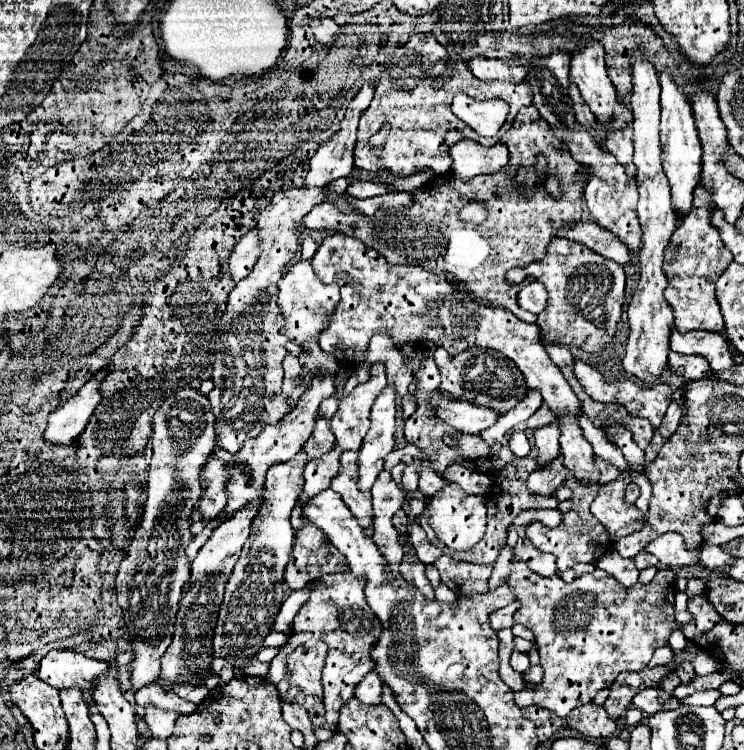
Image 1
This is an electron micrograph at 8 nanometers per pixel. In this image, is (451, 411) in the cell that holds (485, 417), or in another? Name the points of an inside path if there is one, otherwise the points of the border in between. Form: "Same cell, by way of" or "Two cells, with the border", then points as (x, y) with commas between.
Same cell, by way of (468, 414)

